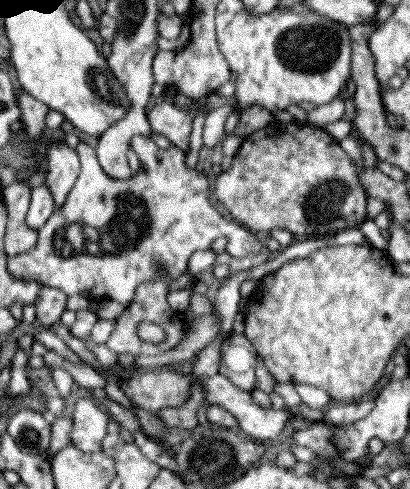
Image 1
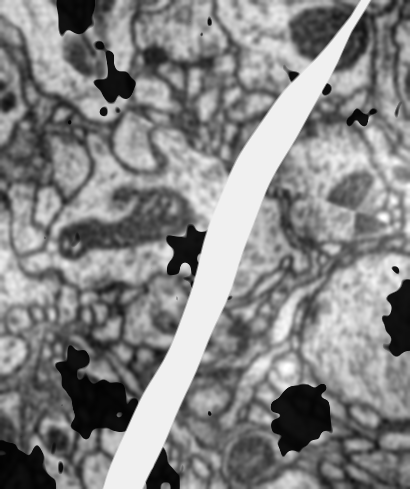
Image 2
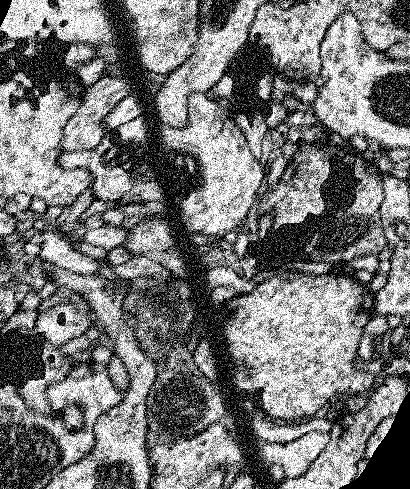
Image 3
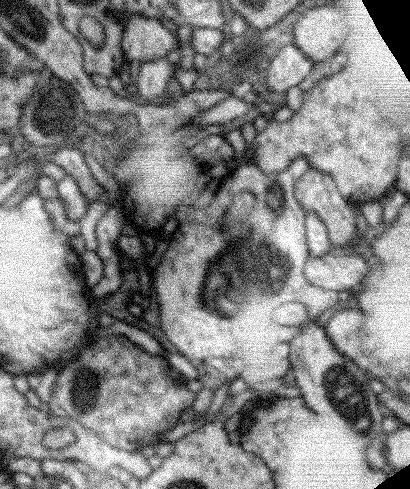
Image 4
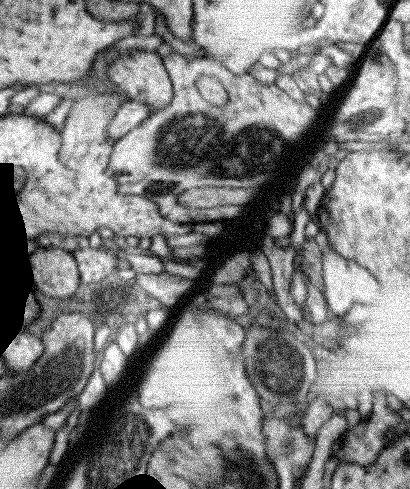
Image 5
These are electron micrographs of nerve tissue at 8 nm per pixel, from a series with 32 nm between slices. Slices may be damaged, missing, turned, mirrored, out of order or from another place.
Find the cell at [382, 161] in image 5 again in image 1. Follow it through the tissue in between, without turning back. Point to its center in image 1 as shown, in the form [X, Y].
[330, 318]

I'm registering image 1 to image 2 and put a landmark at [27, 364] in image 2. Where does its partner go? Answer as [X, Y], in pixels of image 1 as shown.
[1, 365]

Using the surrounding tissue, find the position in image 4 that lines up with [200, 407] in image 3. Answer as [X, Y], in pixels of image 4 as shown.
[42, 123]

